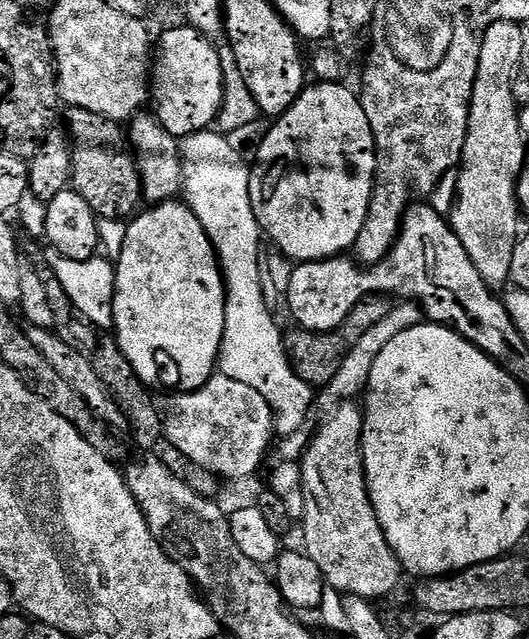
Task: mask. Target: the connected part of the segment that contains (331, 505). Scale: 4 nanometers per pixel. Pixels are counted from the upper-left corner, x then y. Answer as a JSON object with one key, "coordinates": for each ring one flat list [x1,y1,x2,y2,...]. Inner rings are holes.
{"coordinates":[[355,402,339,404,336,411,309,438,308,448,300,463,308,510,304,512,303,550,318,565,325,584,341,596,357,595,377,601,400,583,402,568,390,549,374,505,368,496,364,476,362,433,364,412]]}

